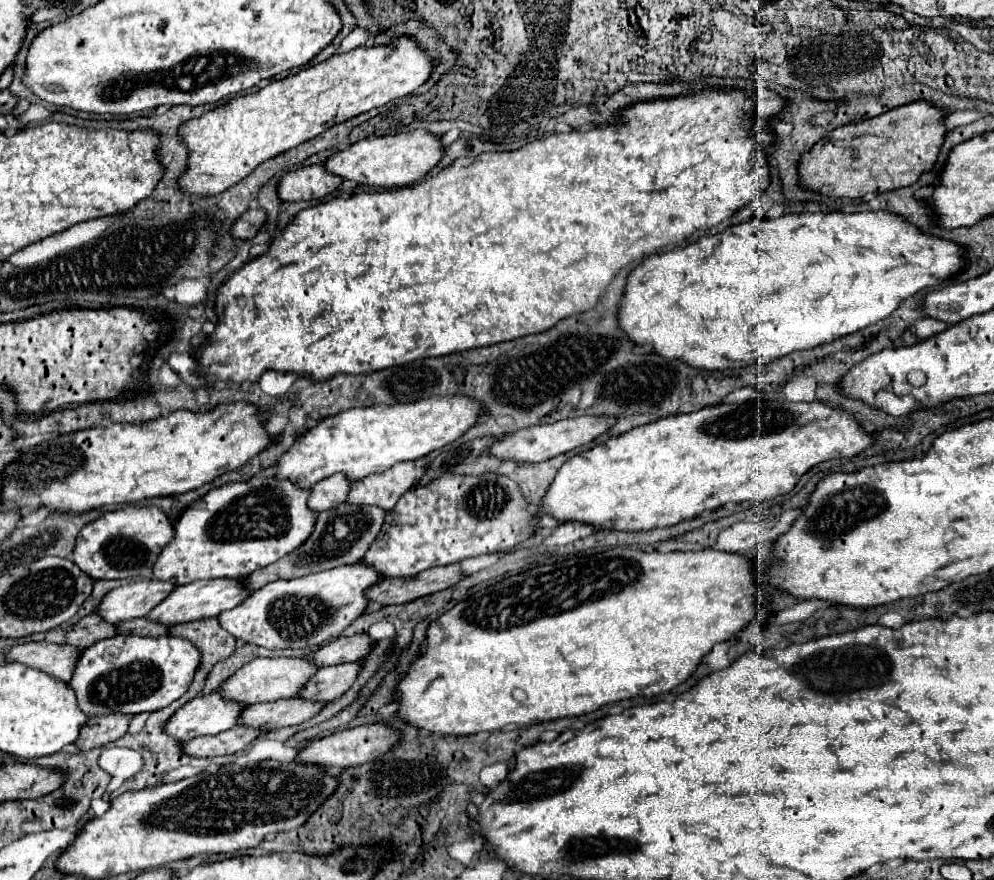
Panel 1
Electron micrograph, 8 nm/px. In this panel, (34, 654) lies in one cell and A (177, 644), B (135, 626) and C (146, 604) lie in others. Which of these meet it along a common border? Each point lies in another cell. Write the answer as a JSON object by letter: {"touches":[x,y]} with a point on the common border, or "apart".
{"A":{"touches":[76,665]},"B":"apart","C":"apart"}

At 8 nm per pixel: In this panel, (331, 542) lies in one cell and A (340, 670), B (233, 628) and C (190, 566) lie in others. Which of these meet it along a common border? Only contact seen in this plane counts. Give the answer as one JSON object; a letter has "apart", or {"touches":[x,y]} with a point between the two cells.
{"A":"apart","B":{"touches":[307,573]},"C":{"touches":[288,554]}}

